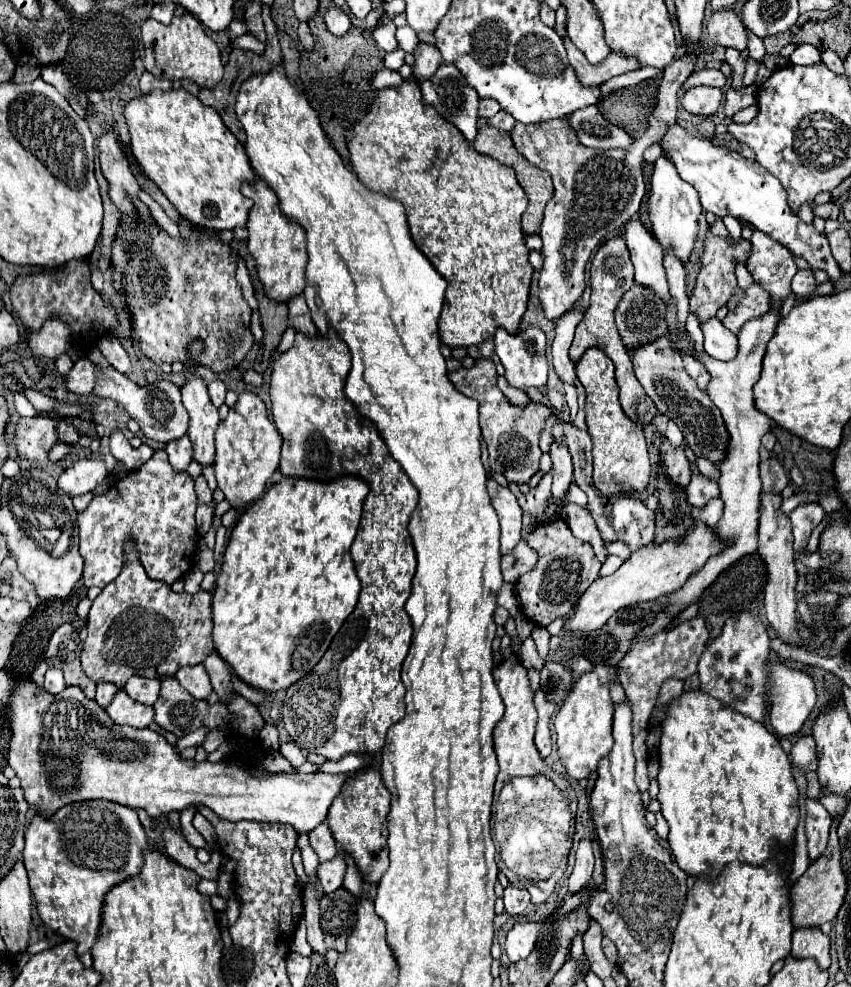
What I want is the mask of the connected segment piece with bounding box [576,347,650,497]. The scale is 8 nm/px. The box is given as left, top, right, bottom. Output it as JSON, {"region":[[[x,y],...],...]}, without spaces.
{"region":[[[592,347],[588,349],[576,365],[576,377],[586,389],[586,425],[592,437],[592,457],[594,457],[594,487],[604,495],[622,495],[644,491],[650,481],[650,459],[648,445],[642,427],[626,419],[620,401],[618,385],[614,381],[614,365],[604,355],[604,351]]]}

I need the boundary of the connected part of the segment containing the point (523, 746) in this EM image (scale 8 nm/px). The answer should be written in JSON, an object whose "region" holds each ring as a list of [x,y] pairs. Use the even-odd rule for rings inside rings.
{"region":[[[516,655],[506,657],[500,665],[494,667],[492,671],[494,681],[498,685],[498,691],[502,695],[502,701],[506,705],[504,717],[496,723],[492,739],[494,739],[494,751],[498,757],[498,765],[500,765],[500,775],[496,779],[496,791],[494,795],[500,791],[500,787],[504,783],[508,783],[514,777],[524,777],[524,775],[548,775],[556,787],[560,787],[560,791],[564,791],[564,795],[568,795],[570,807],[572,811],[576,811],[576,793],[572,789],[572,785],[568,783],[566,777],[554,773],[544,759],[540,757],[536,745],[534,745],[534,725],[536,725],[536,707],[534,707],[534,691],[530,689],[530,681],[528,681],[528,673],[526,669],[520,665]]]}

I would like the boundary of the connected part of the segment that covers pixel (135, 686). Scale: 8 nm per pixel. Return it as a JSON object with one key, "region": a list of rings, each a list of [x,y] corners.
{"region":[[[132,677],[124,691],[140,701],[140,703],[146,703],[146,705],[154,705],[156,699],[160,697],[160,681],[158,679],[146,679],[146,677]]]}

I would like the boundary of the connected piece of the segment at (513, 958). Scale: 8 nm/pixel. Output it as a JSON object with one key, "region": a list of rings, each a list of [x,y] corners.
{"region":[[[526,922],[516,923],[516,925],[508,931],[504,949],[506,949],[506,955],[508,955],[510,963],[516,963],[516,961],[520,961],[520,959],[526,959],[526,957],[532,953],[540,929],[542,929],[540,923]]]}

